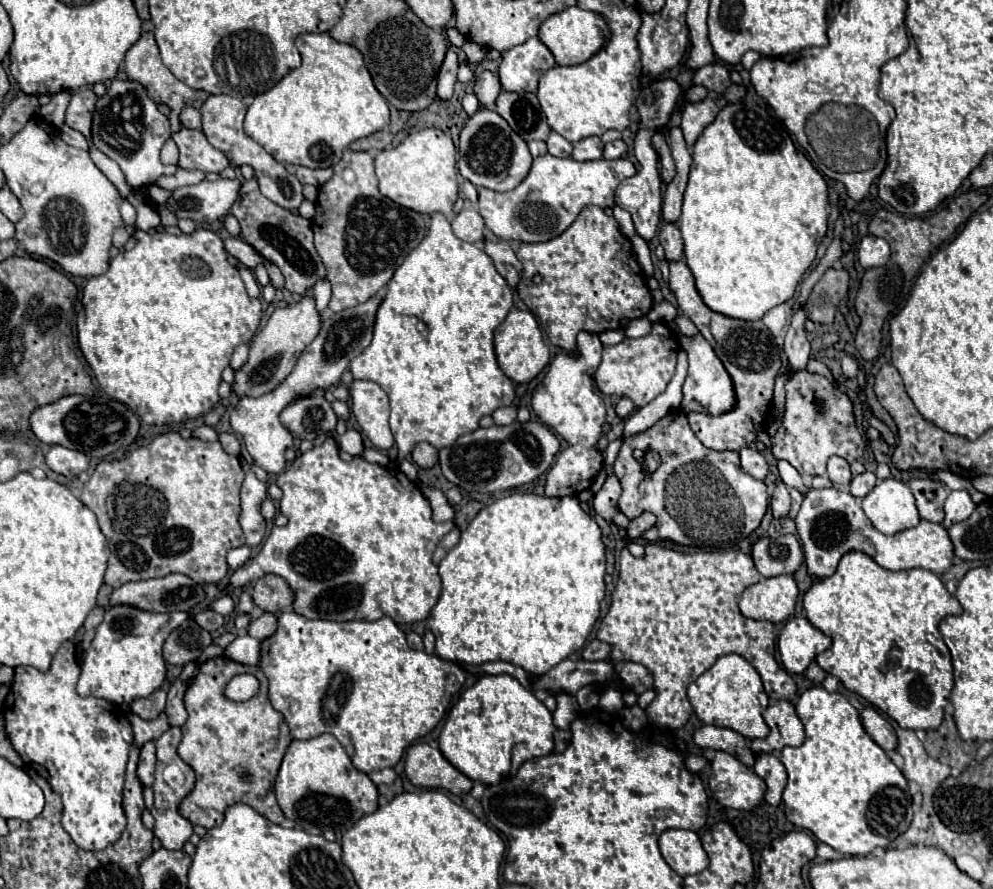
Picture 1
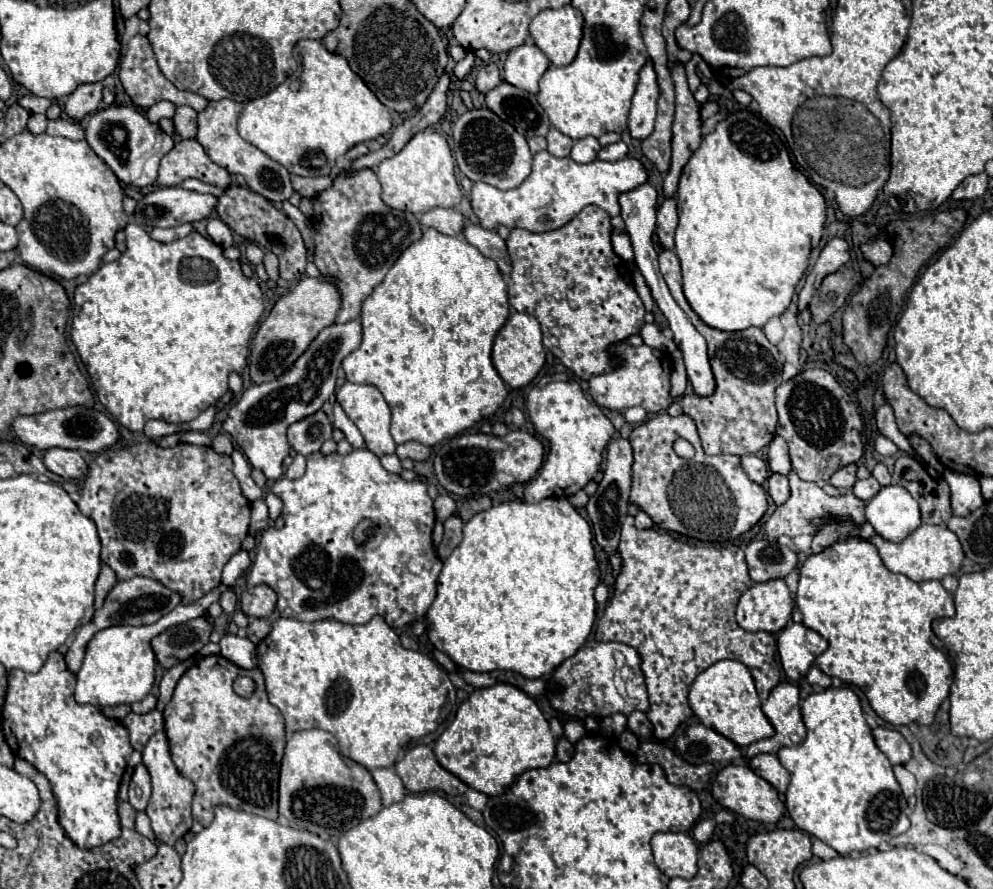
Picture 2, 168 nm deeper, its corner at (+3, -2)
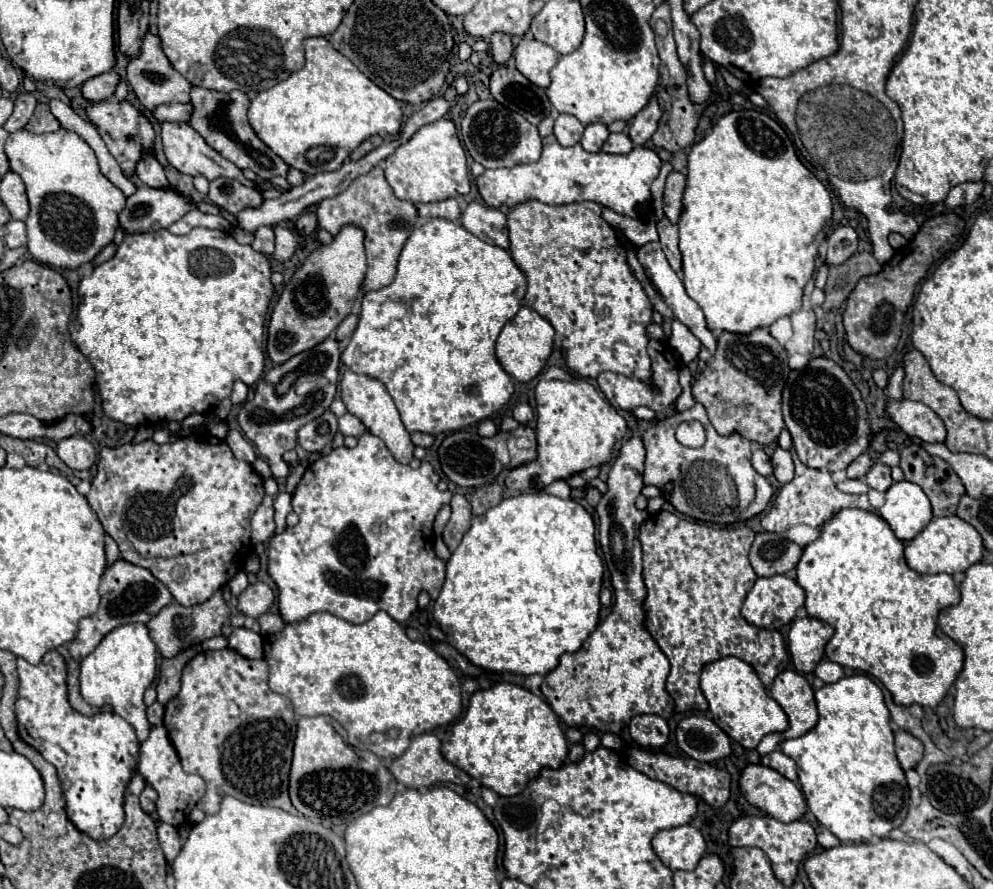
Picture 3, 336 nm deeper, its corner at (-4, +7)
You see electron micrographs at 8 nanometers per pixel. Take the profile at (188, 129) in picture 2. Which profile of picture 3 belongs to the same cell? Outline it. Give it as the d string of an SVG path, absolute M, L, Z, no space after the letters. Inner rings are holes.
M161 104L153 114L159 122L187 122L191 120L193 104Z

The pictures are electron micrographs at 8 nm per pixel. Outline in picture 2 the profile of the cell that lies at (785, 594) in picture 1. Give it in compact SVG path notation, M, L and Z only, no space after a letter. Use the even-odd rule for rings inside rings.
M782 579L754 583L738 601L736 621L746 631L782 631L792 617L792 597Z

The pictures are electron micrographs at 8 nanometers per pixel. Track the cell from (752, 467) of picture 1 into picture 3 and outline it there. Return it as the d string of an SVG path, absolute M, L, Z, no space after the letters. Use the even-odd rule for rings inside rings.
M755 450L753 452L753 468L761 474L761 476L769 476L773 474L773 464L771 464L771 458L763 452L763 450Z

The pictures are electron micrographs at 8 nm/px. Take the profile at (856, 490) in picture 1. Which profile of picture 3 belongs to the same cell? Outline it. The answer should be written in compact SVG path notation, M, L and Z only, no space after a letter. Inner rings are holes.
M877 462L877 464L867 472L865 482L867 482L867 486L869 486L869 488L875 488L875 490L879 490L879 492L885 492L885 490L893 484L889 466L885 466L885 464Z

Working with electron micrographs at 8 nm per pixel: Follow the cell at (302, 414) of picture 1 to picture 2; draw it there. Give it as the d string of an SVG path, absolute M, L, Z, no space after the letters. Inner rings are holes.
M324 411L306 417L288 429L288 443L300 455L310 455L320 451L322 443L332 437L332 423Z

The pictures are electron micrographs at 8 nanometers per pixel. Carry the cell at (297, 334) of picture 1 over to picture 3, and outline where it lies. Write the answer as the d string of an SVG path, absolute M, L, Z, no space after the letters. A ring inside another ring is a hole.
M349 224L333 238L331 244L319 246L309 254L305 264L297 268L293 278L287 282L283 294L279 296L269 328L267 328L267 356L273 364L283 364L291 356L313 348L323 342L339 322L353 312L361 282L365 278L365 248L363 248L363 230Z

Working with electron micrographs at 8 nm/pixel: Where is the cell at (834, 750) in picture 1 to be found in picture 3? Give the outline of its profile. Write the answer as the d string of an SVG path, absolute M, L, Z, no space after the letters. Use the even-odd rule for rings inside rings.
M853 674L815 690L815 702L819 710L817 726L799 738L783 740L779 744L781 752L793 758L799 768L799 784L809 810L841 842L865 842L887 836L905 822L909 788L905 772L895 758L893 730L889 726L889 710L883 702L881 688L865 674Z

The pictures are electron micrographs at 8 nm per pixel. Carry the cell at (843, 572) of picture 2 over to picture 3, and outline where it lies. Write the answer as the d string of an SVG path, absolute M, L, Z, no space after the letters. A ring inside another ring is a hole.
M847 508L835 514L821 528L819 538L803 550L797 564L797 582L805 590L805 608L809 616L825 620L835 628L825 648L831 662L877 678L891 692L897 706L919 704L923 708L935 708L945 698L963 668L963 650L943 632L939 638L937 614L945 606L959 604L959 588L949 574L931 576L911 570L903 556L903 542L891 532L881 516L859 508Z

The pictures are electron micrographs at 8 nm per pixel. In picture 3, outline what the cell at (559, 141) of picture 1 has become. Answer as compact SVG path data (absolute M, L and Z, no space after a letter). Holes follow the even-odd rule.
M559 114L555 120L555 138L561 146L573 146L581 140L585 126L571 114Z

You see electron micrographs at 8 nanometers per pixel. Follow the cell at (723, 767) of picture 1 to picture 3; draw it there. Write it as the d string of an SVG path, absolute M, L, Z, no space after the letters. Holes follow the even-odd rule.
M747 764L739 776L739 790L751 806L761 808L765 814L791 822L805 812L805 798L801 790L763 764Z

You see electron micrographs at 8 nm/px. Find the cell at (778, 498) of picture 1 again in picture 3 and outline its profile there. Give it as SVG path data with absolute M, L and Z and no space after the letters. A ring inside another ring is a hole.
M777 448L775 454L773 454L773 468L775 468L775 478L781 482L781 484L787 484L793 480L793 458L791 458L791 452L783 450L783 448Z

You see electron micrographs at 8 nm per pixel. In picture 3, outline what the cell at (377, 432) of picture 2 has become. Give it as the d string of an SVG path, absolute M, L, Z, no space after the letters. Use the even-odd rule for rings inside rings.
M347 370L341 378L341 400L351 414L361 418L361 422L369 428L371 434L379 436L385 442L385 446L391 450L391 454L397 462L409 464L413 460L413 448L415 446L413 446L411 436L399 418L399 410L397 410L393 398L389 396L389 392L381 380L375 380L371 376L355 374L355 372Z

